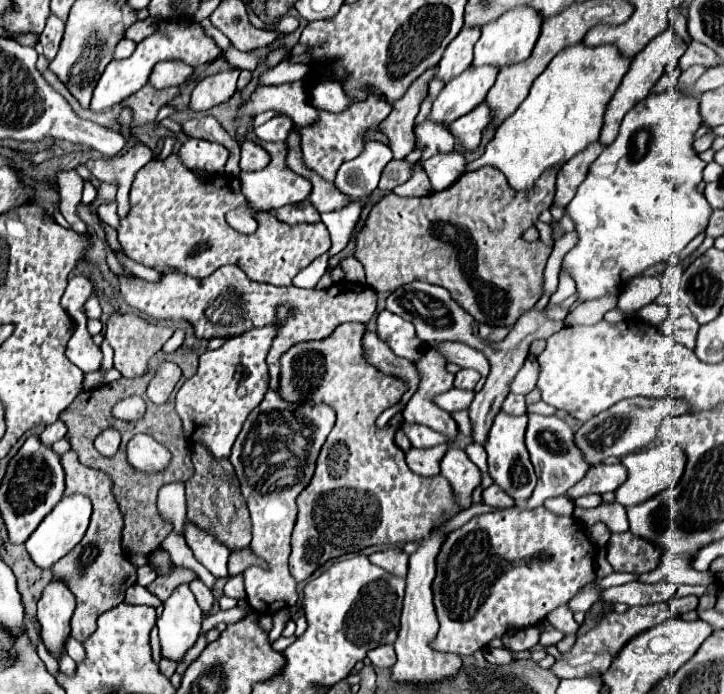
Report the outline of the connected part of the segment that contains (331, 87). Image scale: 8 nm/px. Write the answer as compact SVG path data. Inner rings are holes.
M323 76L315 84L315 100L313 106L325 108L329 112L341 112L349 106L347 96L343 94L343 88L339 82L335 82L329 76Z

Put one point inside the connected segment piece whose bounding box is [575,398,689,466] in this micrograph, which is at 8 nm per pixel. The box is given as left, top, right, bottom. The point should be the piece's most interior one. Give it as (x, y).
(629, 425)

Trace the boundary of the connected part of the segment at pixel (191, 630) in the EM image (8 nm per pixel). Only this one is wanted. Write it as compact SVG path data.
M187 584L179 586L169 600L165 610L157 618L161 658L181 664L187 650L197 642L203 622L203 610L195 602L193 592Z

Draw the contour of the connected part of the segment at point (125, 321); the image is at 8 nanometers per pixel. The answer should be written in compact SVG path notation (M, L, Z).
M113 314L107 320L107 330L105 330L105 340L109 346L115 350L115 368L125 376L125 378L141 378L147 372L147 364L155 352L161 350L161 346L171 338L173 328L161 328L145 322L143 318L135 314Z

